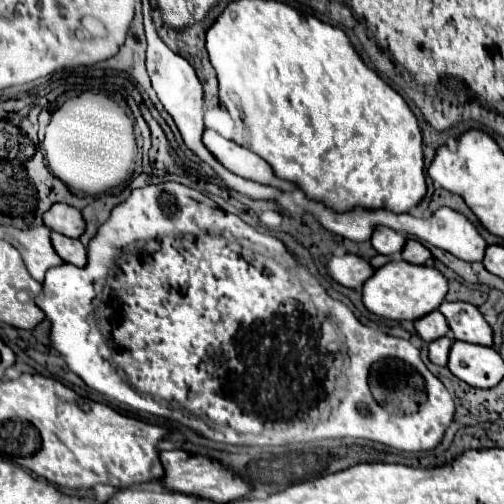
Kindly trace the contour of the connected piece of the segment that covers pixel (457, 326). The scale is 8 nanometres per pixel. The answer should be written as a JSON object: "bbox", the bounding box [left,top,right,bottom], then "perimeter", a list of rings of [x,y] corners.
{"bbox":[439,301,493,347],"perimeter":[[[445,301],[441,303],[439,311],[445,315],[455,339],[485,345],[485,347],[493,345],[491,325],[485,321],[485,317],[475,305],[463,301],[455,301],[455,303]]]}

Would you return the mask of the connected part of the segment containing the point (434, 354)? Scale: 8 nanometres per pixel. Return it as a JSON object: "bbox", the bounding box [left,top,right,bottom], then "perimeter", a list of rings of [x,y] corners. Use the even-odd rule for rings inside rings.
{"bbox":[429,337,451,367],"perimeter":[[[441,337],[429,343],[429,361],[435,365],[445,367],[447,365],[447,357],[449,357],[449,349],[451,349],[451,339],[449,337]]]}

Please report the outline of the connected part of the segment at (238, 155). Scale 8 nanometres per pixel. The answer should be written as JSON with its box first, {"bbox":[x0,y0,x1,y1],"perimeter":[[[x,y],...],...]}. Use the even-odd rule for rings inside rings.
{"bbox":[203,129,297,191],"perimeter":[[[205,129],[203,133],[203,145],[207,145],[207,149],[211,149],[211,155],[215,155],[215,159],[227,167],[231,173],[263,183],[263,185],[271,185],[275,189],[281,191],[295,191],[297,187],[293,183],[287,183],[279,177],[275,177],[275,173],[271,171],[271,167],[259,159],[259,155],[251,153],[249,149],[223,139],[217,131],[213,129]]]}

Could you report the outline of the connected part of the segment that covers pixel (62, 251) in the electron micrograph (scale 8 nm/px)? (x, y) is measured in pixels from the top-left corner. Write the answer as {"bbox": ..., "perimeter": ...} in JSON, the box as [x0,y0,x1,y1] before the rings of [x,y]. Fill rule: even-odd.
{"bbox":[51,233,87,267],"perimeter":[[[51,233],[51,241],[53,241],[53,247],[55,247],[57,255],[65,263],[71,263],[71,265],[77,265],[77,267],[85,267],[87,249],[83,247],[83,243],[79,239],[63,237],[61,233]]]}

